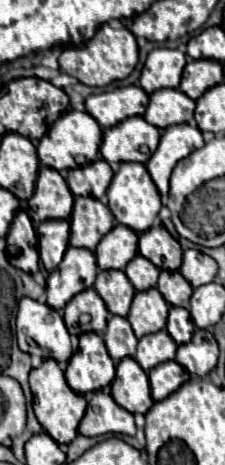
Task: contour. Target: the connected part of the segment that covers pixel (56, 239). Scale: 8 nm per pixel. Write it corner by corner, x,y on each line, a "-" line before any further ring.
43,221
37,227
39,257
47,271
53,271
69,247
69,221

